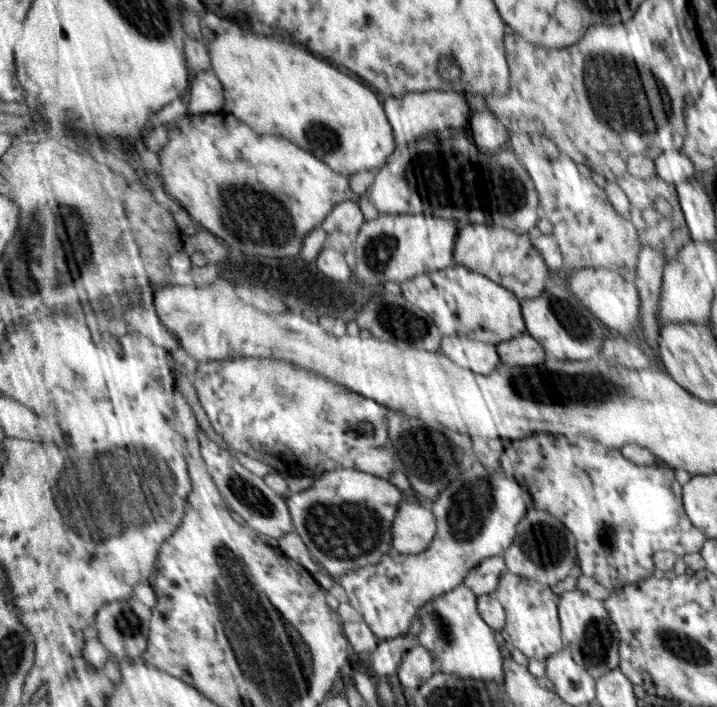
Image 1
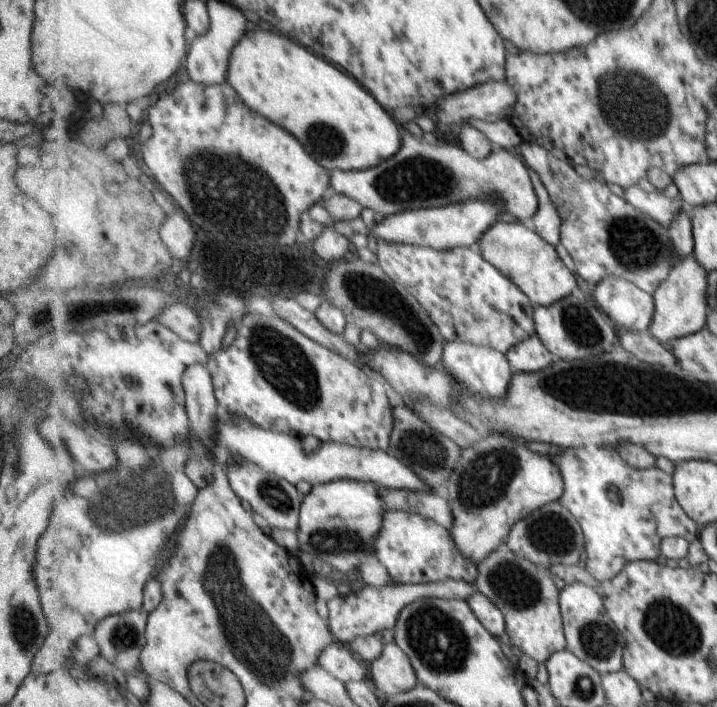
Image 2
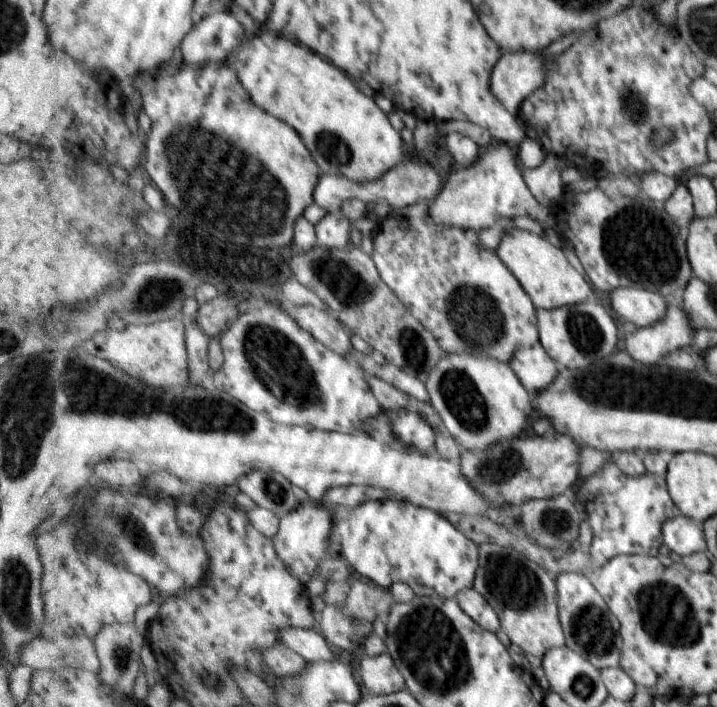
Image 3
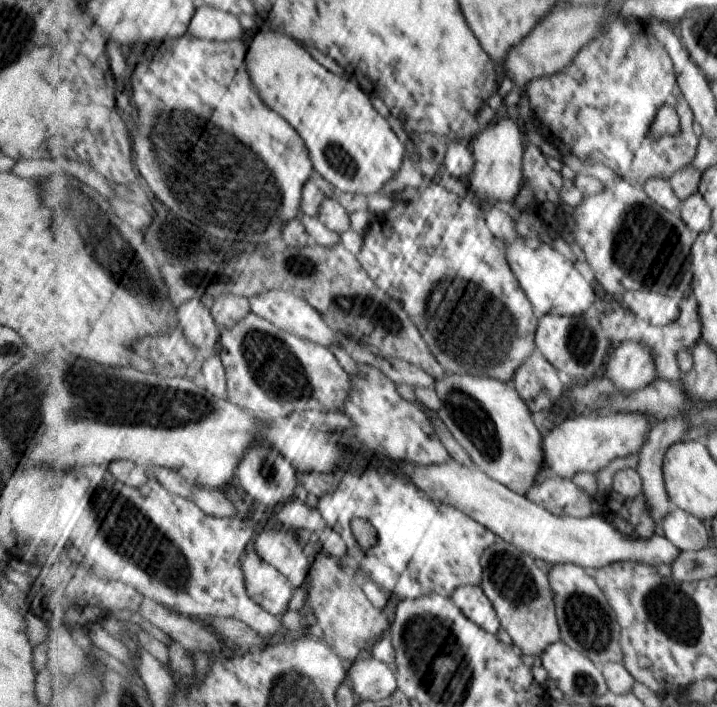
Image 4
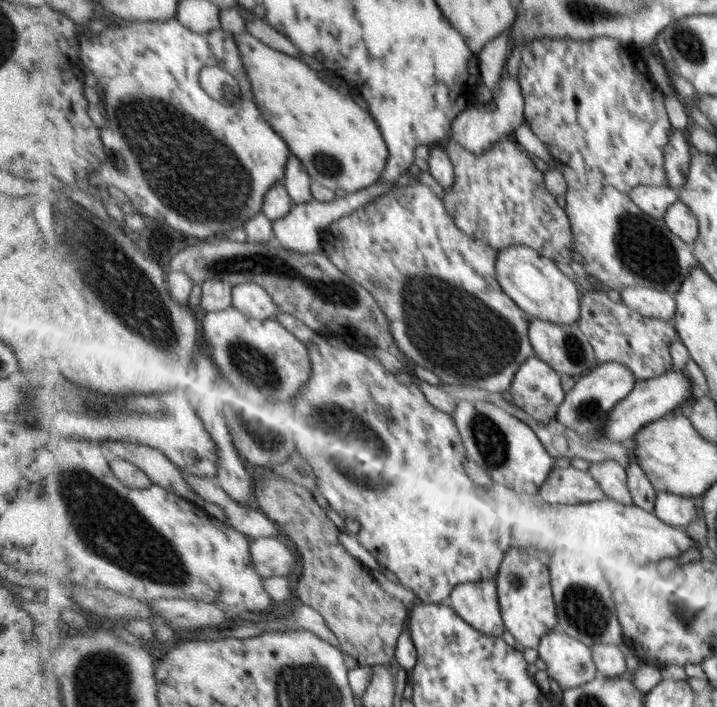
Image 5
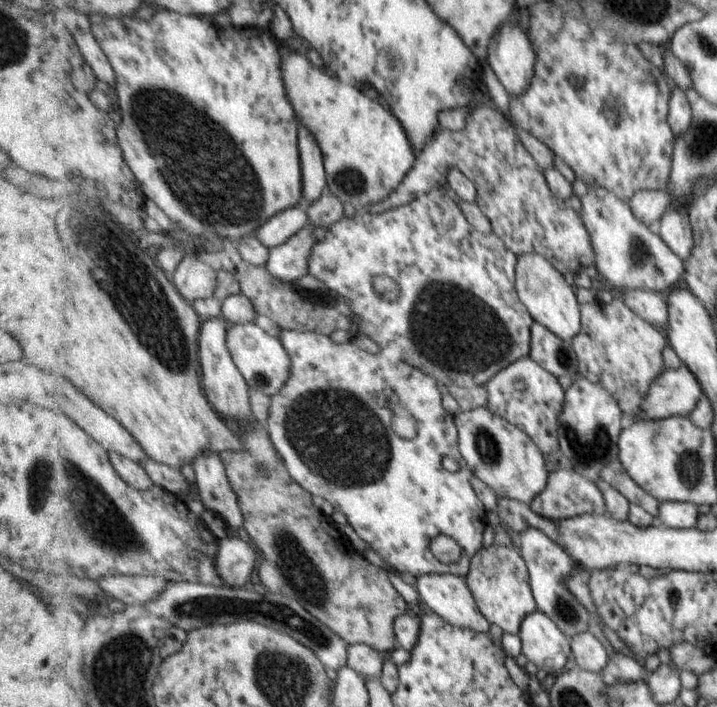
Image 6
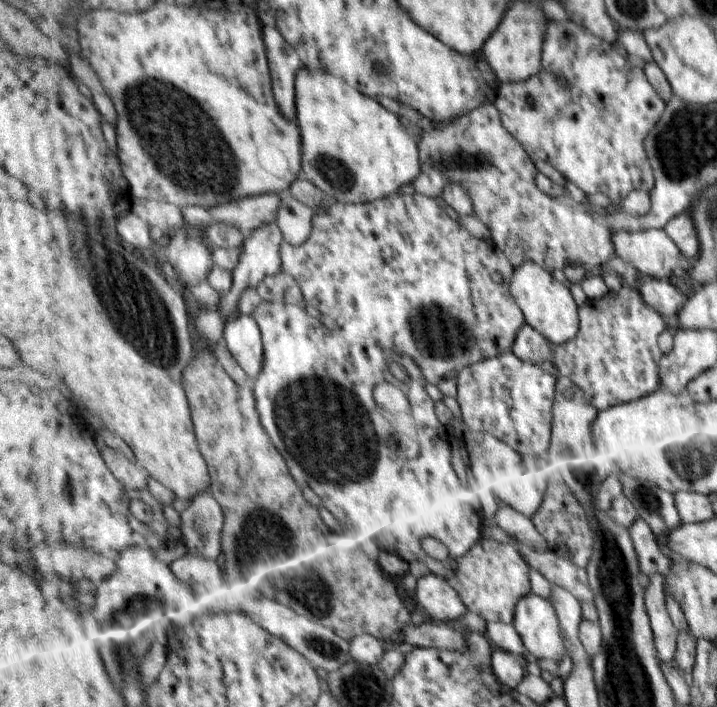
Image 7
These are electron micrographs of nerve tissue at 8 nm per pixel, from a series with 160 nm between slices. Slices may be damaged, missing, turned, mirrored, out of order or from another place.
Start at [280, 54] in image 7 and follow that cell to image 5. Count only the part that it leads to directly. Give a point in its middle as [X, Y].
[299, 182]

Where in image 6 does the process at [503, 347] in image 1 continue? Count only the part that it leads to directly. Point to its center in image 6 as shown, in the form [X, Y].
[537, 409]

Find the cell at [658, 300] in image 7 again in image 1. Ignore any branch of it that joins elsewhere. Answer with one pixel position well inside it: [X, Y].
[616, 302]

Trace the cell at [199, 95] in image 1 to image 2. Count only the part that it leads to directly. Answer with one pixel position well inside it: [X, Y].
[209, 57]

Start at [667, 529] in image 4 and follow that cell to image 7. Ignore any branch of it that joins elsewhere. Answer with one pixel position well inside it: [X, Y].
[694, 507]

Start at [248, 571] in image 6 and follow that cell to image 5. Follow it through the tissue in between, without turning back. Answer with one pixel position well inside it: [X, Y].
[277, 558]

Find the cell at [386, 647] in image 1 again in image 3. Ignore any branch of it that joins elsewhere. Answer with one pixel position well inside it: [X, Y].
[313, 645]

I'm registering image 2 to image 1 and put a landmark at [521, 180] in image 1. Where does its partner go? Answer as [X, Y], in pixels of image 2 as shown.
[526, 182]

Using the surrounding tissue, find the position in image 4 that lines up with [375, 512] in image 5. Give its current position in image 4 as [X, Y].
[360, 507]

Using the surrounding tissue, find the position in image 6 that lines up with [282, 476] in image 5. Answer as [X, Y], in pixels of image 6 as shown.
[277, 475]

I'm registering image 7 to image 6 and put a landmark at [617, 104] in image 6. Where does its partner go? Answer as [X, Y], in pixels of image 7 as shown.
[605, 103]

